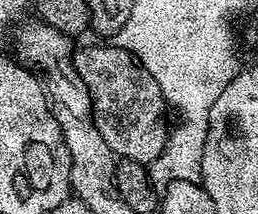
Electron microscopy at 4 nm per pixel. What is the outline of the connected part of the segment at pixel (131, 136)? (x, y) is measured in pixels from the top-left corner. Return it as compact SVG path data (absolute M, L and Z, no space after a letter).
M87 46L74 55L75 70L91 93L91 117L97 124L97 132L113 148L119 158L150 164L161 156L169 133L169 107L163 99L157 80L137 61L134 54L125 48Z

